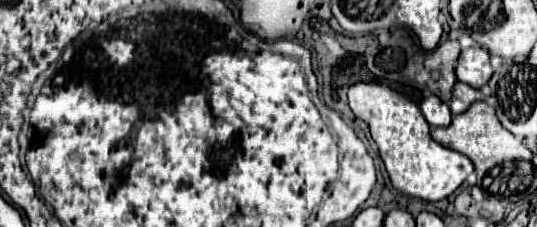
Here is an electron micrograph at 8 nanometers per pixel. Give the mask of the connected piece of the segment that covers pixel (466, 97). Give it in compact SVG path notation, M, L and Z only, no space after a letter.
M456 82L454 84L454 90L452 90L450 110L452 110L452 114L462 114L476 100L486 100L486 96L480 90L476 90L476 88L472 88L472 86L464 84L464 82Z

